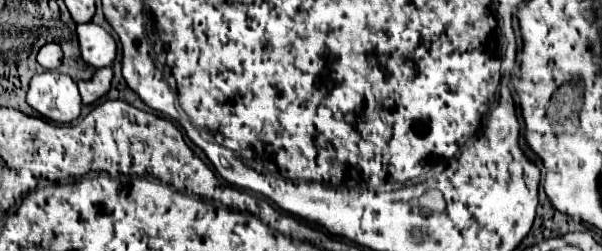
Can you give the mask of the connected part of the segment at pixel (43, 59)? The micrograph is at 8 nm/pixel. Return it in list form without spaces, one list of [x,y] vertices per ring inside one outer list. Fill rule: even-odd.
[[[47,43],[37,53],[37,61],[47,71],[55,71],[61,65],[61,57],[63,57],[63,53],[61,53],[61,47],[57,43]]]

